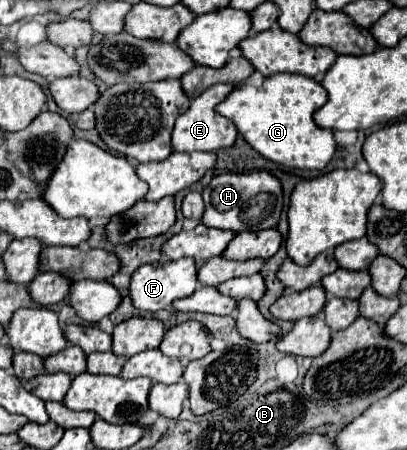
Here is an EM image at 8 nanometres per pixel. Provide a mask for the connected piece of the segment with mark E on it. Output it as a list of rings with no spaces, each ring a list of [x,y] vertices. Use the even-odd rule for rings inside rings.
[[[220,83],[220,85],[212,85],[208,91],[192,99],[190,109],[184,115],[180,115],[180,119],[176,119],[176,125],[172,131],[172,151],[192,153],[192,151],[218,151],[222,147],[232,147],[238,131],[232,121],[224,119],[222,115],[216,115],[216,109],[214,109],[232,89],[234,85]]]

